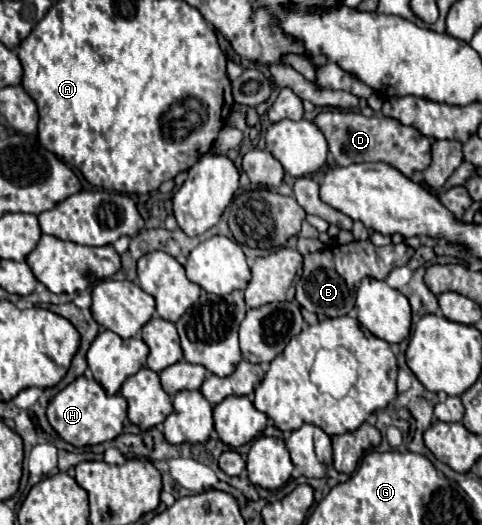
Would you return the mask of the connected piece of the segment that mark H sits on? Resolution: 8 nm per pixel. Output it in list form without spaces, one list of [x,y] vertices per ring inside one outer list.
[[[78,377],[50,401],[46,415],[50,425],[64,441],[68,441],[74,447],[86,447],[86,445],[112,441],[114,437],[118,437],[124,429],[126,409],[128,409],[128,403],[120,393],[106,395],[102,385],[96,383],[94,379]]]

